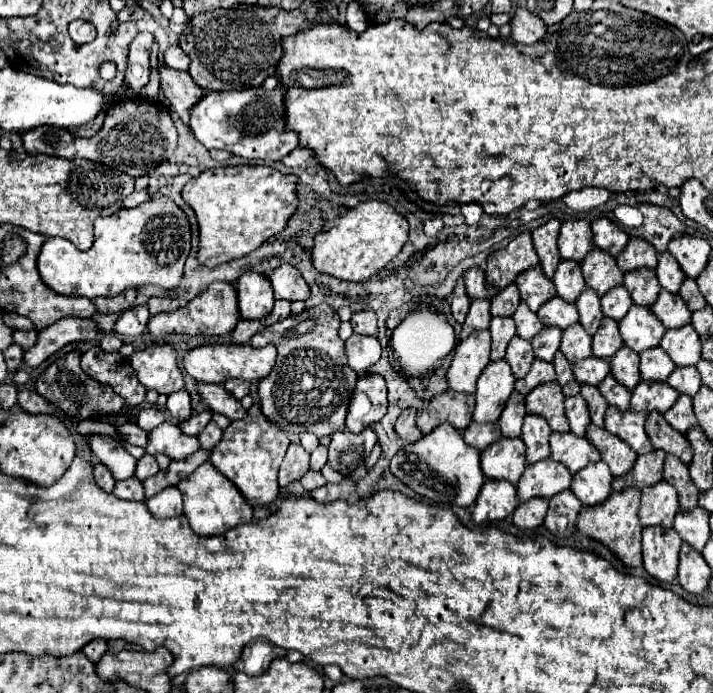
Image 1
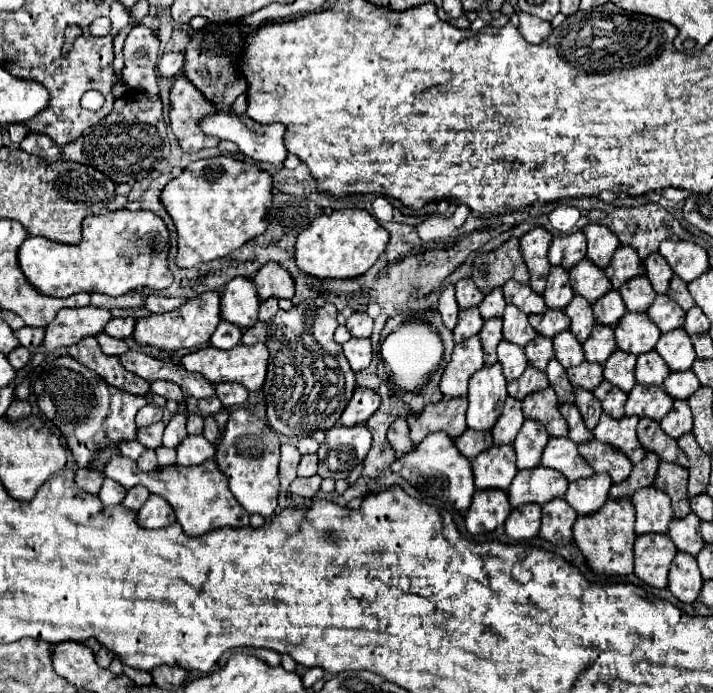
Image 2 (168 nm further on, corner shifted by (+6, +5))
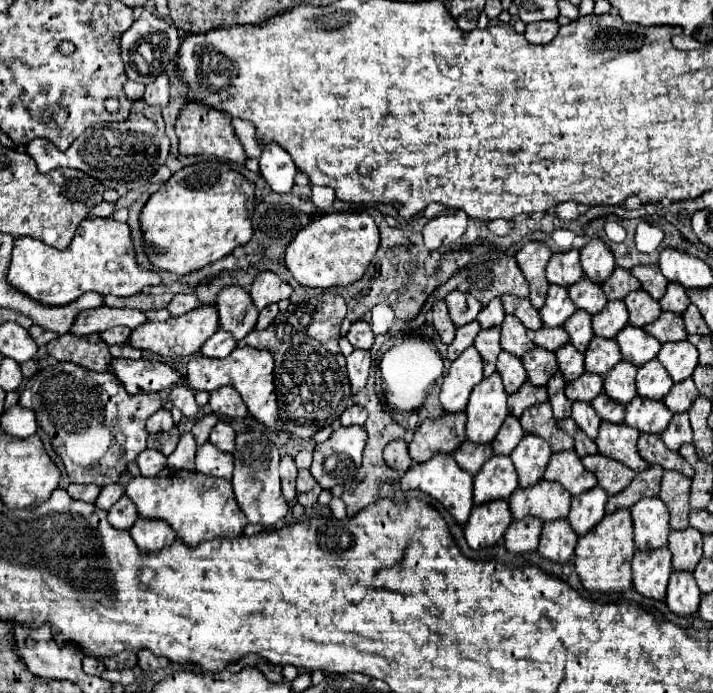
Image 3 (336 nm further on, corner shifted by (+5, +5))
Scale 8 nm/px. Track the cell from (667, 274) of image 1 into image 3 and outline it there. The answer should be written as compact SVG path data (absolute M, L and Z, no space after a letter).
M638 265L632 269L632 275L642 283L642 289L648 291L654 299L660 299L664 295L668 279L662 275L662 271L658 267Z

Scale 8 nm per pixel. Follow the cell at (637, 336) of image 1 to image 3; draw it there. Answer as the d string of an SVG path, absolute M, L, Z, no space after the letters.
M626 325L618 335L616 335L616 343L620 345L622 351L622 359L634 363L634 365L644 365L646 361L654 359L660 351L660 343L658 339L650 337L644 329L640 327L630 327Z

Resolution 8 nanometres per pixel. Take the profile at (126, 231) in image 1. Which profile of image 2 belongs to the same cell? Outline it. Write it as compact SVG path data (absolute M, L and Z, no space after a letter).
M107 211L91 215L83 221L83 239L79 245L59 245L41 237L27 237L17 251L19 267L25 279L43 295L49 297L71 297L75 293L107 293L113 297L137 291L141 287L151 287L155 291L167 289L173 283L173 275L167 269L169 251L169 231L165 223L151 211Z

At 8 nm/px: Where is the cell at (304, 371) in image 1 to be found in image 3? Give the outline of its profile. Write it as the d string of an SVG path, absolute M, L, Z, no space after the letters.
M322 291L300 305L290 305L286 311L280 311L266 329L254 329L244 341L246 345L256 345L258 349L268 349L274 355L274 385L278 395L278 413L280 423L286 433L298 439L310 439L322 427L338 427L340 415L350 403L350 379L346 375L346 359L338 347L340 323L346 317L346 301L330 291Z

